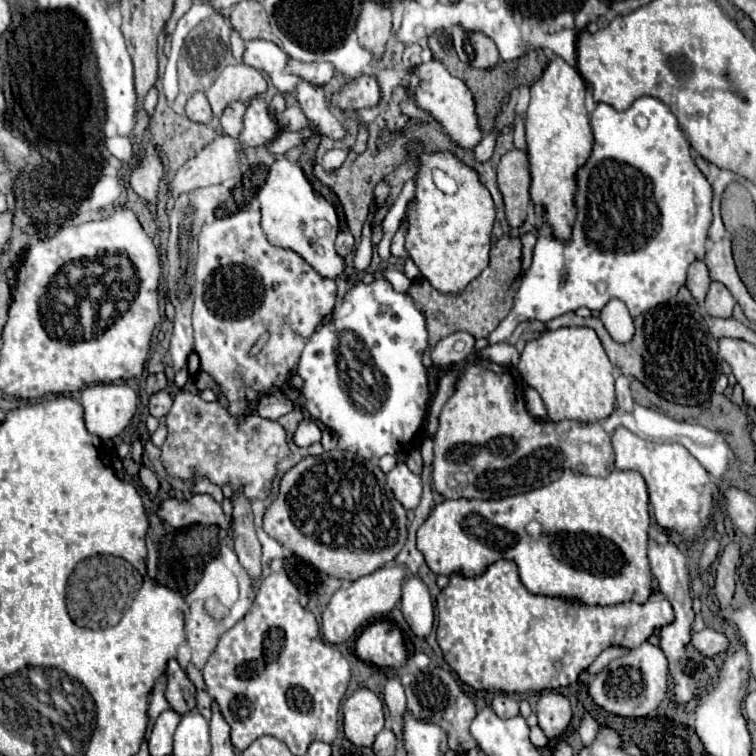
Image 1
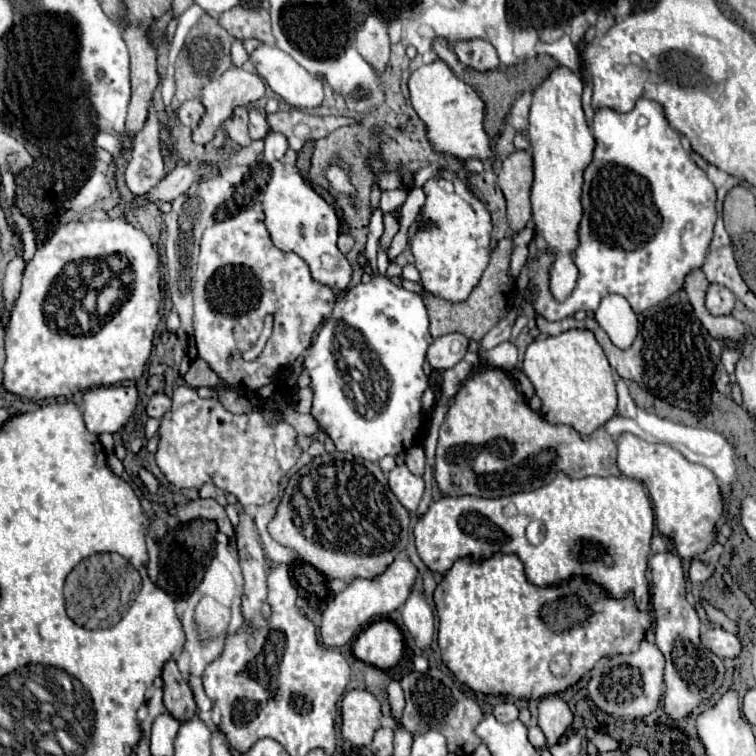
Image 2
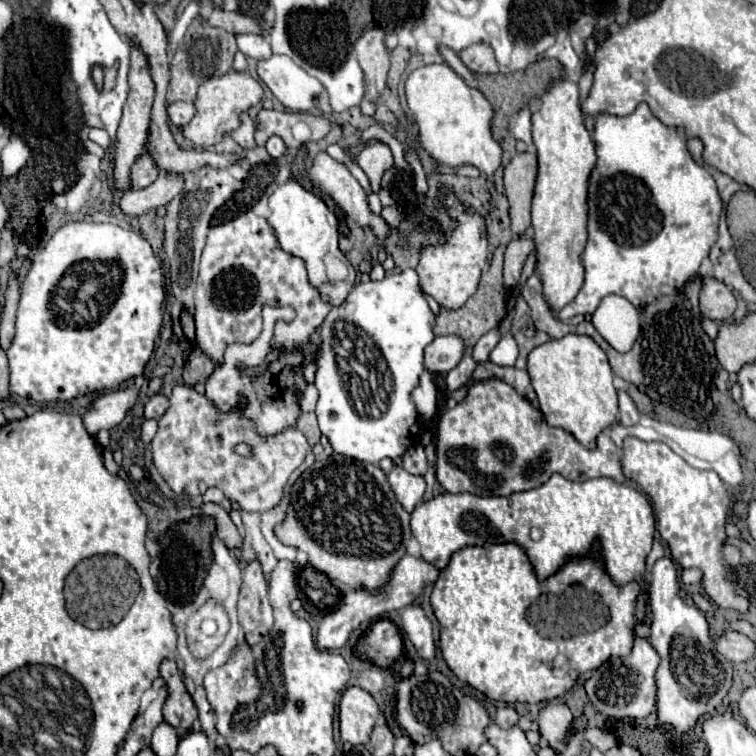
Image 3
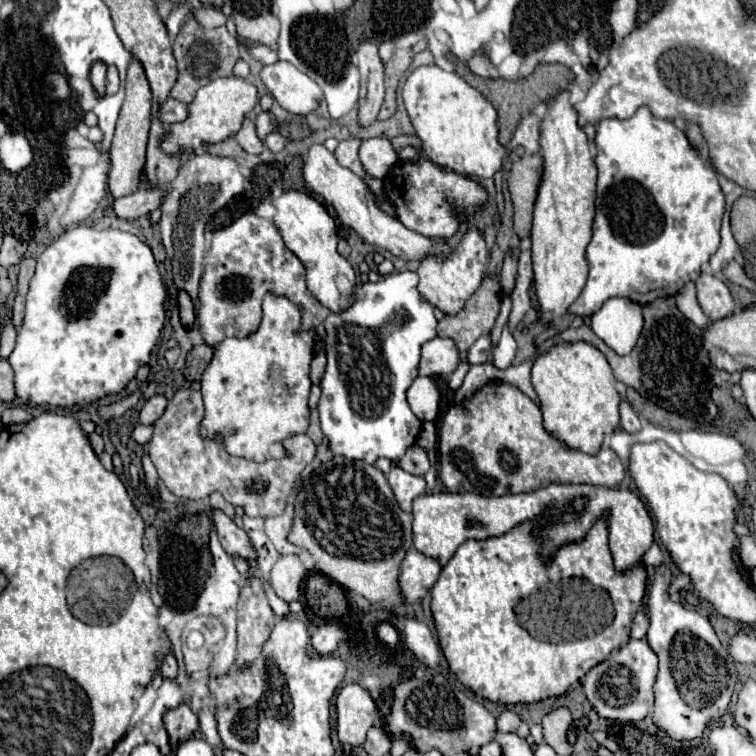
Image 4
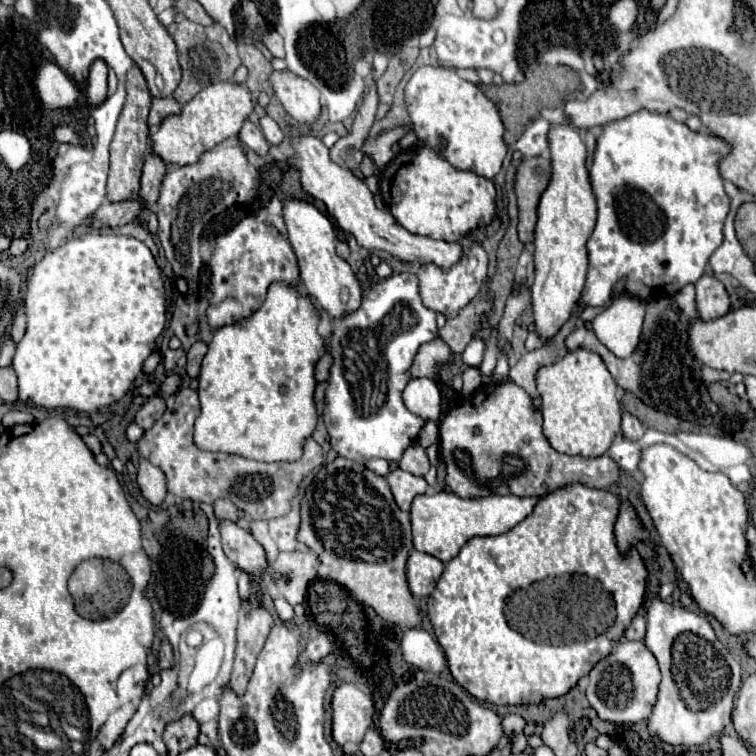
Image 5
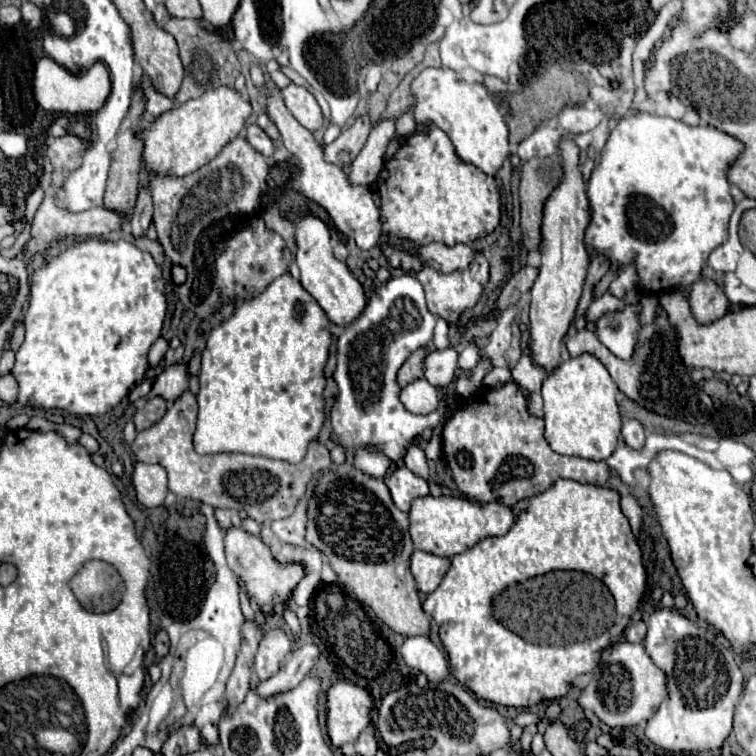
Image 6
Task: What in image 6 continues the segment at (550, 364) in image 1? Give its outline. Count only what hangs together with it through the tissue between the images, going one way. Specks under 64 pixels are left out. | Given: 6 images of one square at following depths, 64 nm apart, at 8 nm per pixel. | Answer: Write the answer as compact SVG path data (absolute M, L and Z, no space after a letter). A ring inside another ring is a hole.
M590 354L570 358L548 374L542 384L546 440L558 454L586 460L608 460L620 438L620 414L616 406L616 384L602 362Z

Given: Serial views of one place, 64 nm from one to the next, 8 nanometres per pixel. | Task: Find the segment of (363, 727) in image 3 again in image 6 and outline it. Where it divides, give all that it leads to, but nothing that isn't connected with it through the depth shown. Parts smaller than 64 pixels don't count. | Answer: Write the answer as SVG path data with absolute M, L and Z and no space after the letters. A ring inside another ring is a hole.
M344 680L332 684L326 690L326 730L332 746L354 742L370 724L370 708L372 698L364 688Z

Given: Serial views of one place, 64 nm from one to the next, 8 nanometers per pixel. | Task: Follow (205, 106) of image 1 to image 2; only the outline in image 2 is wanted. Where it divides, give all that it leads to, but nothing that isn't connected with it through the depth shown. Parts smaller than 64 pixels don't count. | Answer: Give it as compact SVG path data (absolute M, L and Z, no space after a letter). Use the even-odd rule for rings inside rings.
M196 98L196 100L184 102L184 104L176 110L176 118L178 118L184 126L194 126L194 124L200 120L202 112L204 112L204 106L202 106L202 102Z

